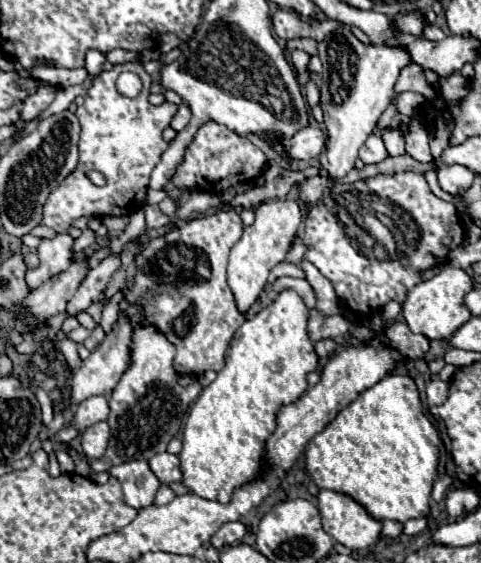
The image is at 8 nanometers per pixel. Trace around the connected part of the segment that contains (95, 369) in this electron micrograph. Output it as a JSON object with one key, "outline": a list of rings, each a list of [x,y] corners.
{"outline":[[[123,315],[115,321],[113,331],[109,331],[105,335],[105,339],[95,347],[95,351],[91,351],[91,355],[83,361],[81,369],[77,369],[73,373],[73,391],[71,391],[71,403],[81,403],[93,395],[109,395],[115,385],[119,383],[123,371],[127,371],[127,367],[131,365],[131,323],[127,323],[127,319],[123,319]]]}

